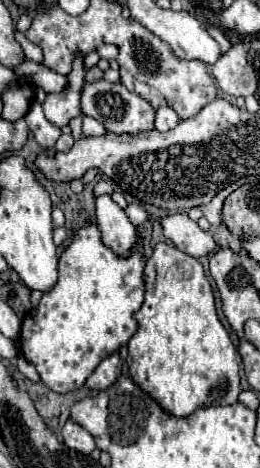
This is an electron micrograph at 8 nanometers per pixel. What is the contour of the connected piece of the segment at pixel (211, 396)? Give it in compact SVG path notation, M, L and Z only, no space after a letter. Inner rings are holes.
M159 243L151 255L157 267L153 297L145 297L143 307L135 313L139 323L137 333L129 339L129 373L131 379L147 391L167 413L187 417L201 405L231 405L241 391L240 362L236 347L231 343L227 329L221 325L215 311L215 297L203 265L179 251L171 243Z

